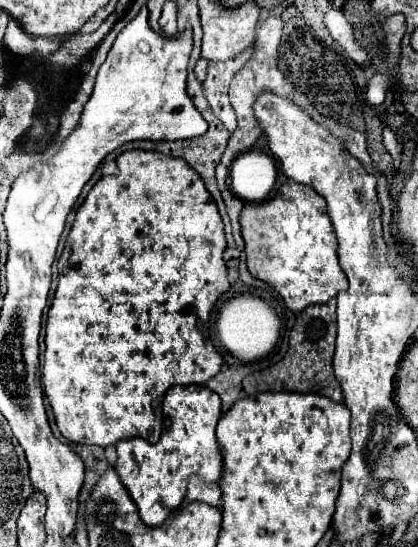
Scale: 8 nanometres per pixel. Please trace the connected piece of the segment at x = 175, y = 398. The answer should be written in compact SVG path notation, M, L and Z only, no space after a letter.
M174 385L166 391L162 409L164 425L158 443L152 445L140 437L116 443L118 461L114 469L148 527L160 527L164 523L164 507L178 509L192 501L218 507L222 501L218 485L222 455L214 435L220 419L220 397L204 385Z

